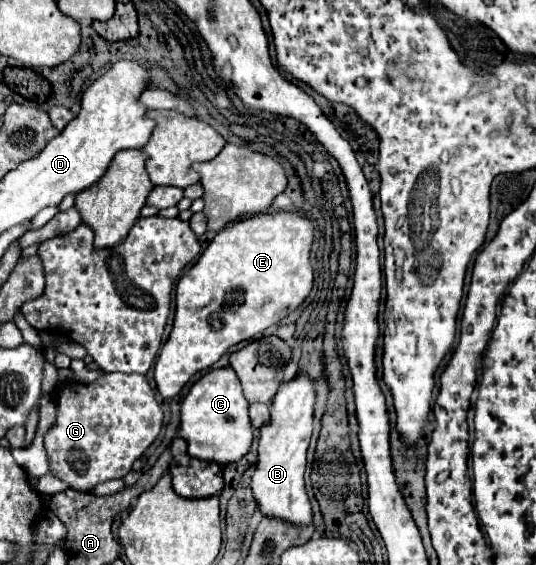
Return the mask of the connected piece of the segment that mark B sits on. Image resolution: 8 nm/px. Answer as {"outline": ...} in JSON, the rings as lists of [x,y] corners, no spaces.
{"outline":[[[309,373],[295,375],[291,381],[283,383],[271,405],[271,421],[261,427],[259,441],[259,461],[257,471],[251,481],[253,495],[263,515],[293,521],[295,525],[311,523],[311,501],[305,491],[305,467],[307,467],[307,447],[313,435],[313,415],[315,415],[315,379]]]}

